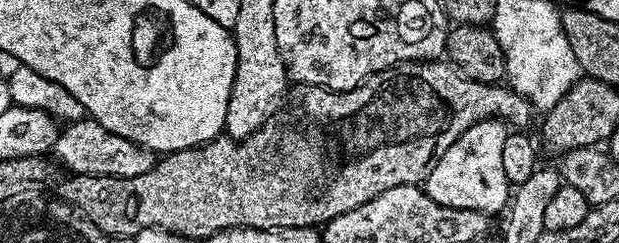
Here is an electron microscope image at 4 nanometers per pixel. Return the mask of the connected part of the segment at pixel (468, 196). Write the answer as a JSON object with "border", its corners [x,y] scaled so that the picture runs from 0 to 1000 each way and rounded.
{"border":[[[805,481],[780,490],[775,506],[767,506],[758,531],[751,531],[751,547],[745,547],[745,564],[738,564],[738,580],[725,597],[719,634],[703,658],[700,712],[693,712],[693,728],[687,741],[690,802],[700,811],[700,827],[721,852],[758,852],[763,868],[782,877],[806,864],[811,872],[822,835],[822,757],[816,728],[816,695],[809,679],[809,630],[821,547],[821,510]]]}

